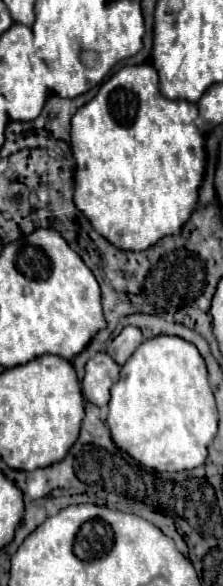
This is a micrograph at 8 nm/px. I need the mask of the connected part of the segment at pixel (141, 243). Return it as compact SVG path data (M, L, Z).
M151 63L121 67L71 119L75 157L75 205L91 225L119 249L143 251L161 237L179 233L189 219L205 171L205 141L195 127L197 105L167 99L159 91L159 75Z

